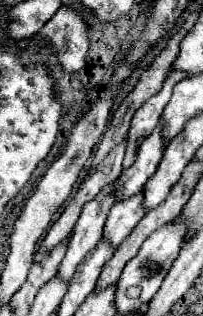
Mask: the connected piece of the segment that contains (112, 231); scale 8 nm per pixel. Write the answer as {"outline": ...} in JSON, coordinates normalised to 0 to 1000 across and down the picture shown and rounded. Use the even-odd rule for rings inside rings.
{"outline":[[[695,611],[675,623],[645,623],[635,636],[596,636],[596,649],[567,642],[507,718],[507,756],[557,788],[576,788],[635,750],[635,737],[665,725],[704,680],[714,668],[695,661]]]}

